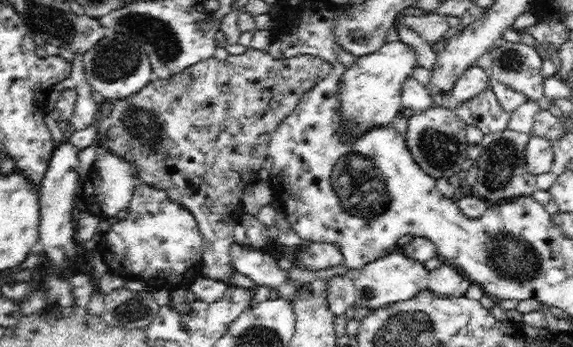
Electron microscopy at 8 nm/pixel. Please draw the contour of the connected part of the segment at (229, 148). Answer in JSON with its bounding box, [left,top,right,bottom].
[105,47,331,286]

